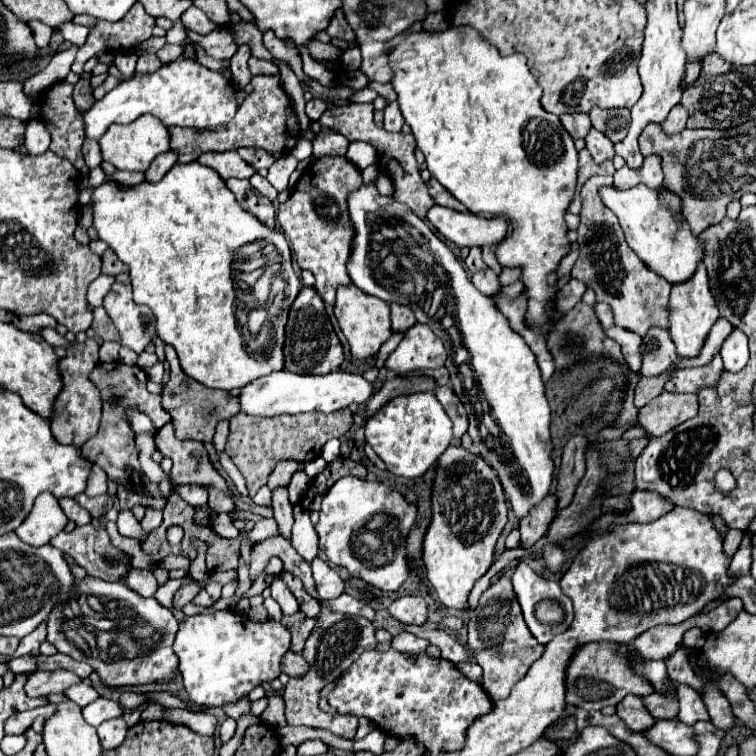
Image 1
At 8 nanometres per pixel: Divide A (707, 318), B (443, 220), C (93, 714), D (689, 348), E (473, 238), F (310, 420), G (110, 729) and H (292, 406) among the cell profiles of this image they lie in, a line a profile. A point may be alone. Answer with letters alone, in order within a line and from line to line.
A D
B E
C
F
G
H

